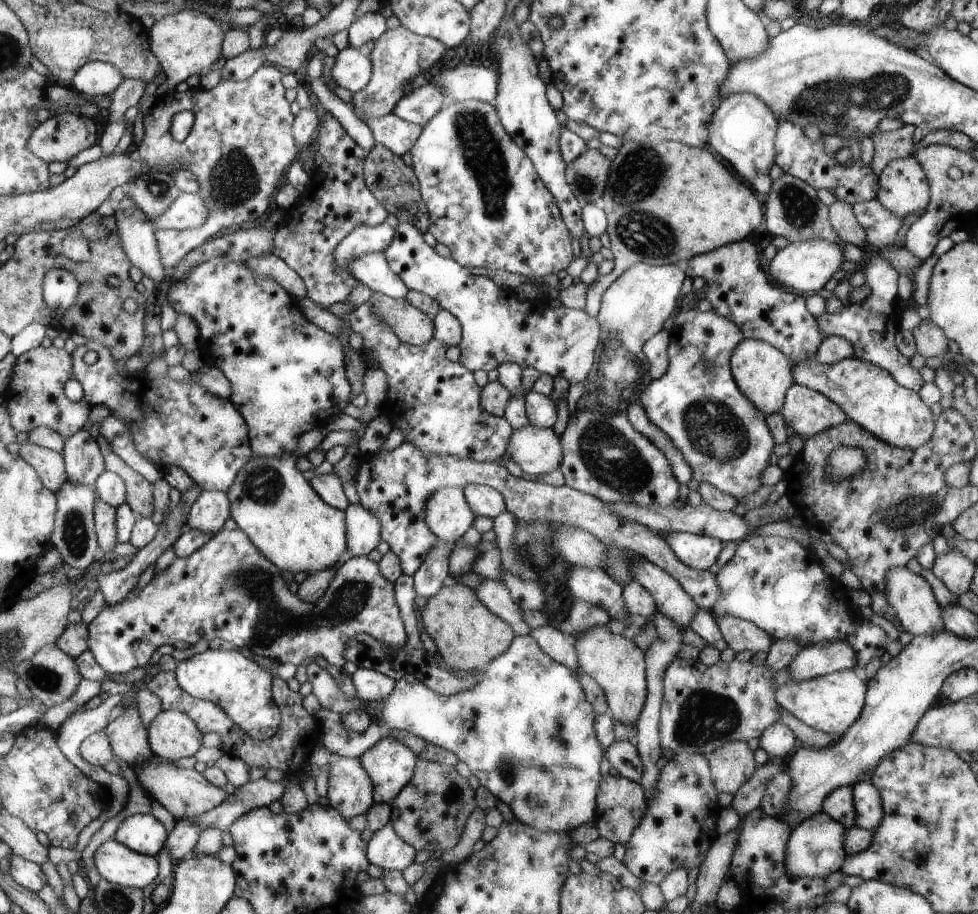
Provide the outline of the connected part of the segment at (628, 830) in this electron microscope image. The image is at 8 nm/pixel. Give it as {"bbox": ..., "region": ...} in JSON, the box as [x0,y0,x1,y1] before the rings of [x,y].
{"bbox":[594,776,648,845],"region":[[[604,776],[599,789],[597,816],[594,821],[601,839],[624,845],[632,840],[633,833],[648,812],[647,796],[643,786],[635,781],[619,776]]]}

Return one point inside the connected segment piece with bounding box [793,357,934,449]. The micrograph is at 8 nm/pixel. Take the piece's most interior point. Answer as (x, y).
(868, 395)

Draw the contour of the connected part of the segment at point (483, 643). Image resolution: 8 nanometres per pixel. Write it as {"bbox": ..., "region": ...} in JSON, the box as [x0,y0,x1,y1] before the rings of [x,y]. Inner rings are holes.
{"bbox":[418,580,514,671],"region":[[[449,580],[418,612],[418,622],[436,643],[444,662],[455,671],[487,670],[488,664],[507,652],[514,642],[514,630],[502,618],[495,616],[480,600],[475,590]]]}

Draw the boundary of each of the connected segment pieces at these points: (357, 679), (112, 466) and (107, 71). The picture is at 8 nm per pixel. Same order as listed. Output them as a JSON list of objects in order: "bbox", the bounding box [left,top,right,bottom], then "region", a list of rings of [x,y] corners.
[{"bbox":[351,669,395,704],"region":[[[358,669],[351,675],[355,696],[366,704],[388,699],[395,691],[395,681],[371,669]]]},{"bbox":[96,433,155,517],"region":[[[101,433],[96,442],[105,461],[105,470],[115,473],[124,482],[125,502],[139,517],[150,517],[155,511],[154,493],[150,482],[132,470],[122,458],[114,454],[106,437]]]},{"bbox":[69,61,123,98],"region":[[[91,61],[75,72],[69,83],[73,92],[86,98],[94,95],[110,96],[123,82],[120,72],[108,62]]]}]

